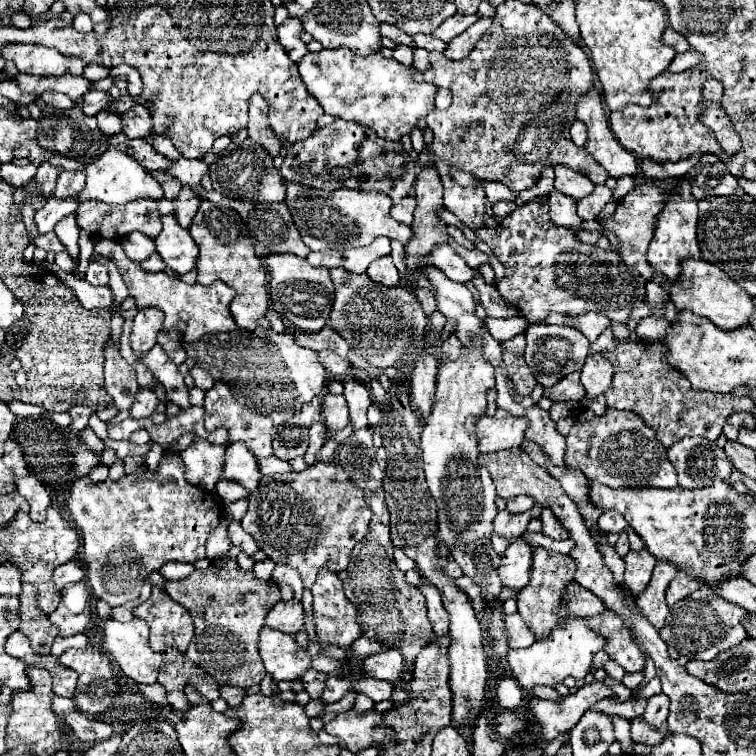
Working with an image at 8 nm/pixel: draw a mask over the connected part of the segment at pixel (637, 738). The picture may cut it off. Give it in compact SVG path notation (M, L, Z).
M635 717L629 719L631 723L631 737L635 743L645 743L645 745L657 745L661 743L661 739L665 735L661 735L659 731L653 731L653 727L649 727L649 723L645 723L643 717Z

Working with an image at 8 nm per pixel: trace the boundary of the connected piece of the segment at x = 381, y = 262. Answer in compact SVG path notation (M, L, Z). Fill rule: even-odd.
M383 255L381 259L375 259L369 269L367 269L367 275L377 281L377 283L383 283L387 287L395 287L399 283L399 273L397 273L397 267L393 265L393 259L391 255Z

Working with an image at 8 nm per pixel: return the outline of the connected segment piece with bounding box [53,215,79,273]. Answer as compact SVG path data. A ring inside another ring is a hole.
M67 215L65 219L61 219L53 231L59 237L59 241L63 243L63 247L67 249L67 253L71 255L71 259L75 261L73 273L77 273L77 267L79 267L79 225L75 221L75 215Z

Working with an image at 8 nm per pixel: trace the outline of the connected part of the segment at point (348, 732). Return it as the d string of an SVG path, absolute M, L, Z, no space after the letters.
M351 707L347 711L341 711L331 723L323 727L323 731L339 737L351 753L359 753L373 743L381 743L387 735L387 725L383 713L375 709L359 713Z

